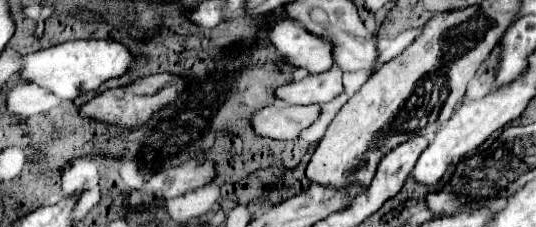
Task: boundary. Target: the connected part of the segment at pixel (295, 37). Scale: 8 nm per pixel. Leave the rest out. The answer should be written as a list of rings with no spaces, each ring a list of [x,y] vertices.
[[[277,20],[271,32],[271,44],[287,56],[287,62],[297,68],[307,68],[309,72],[329,70],[333,60],[333,42],[325,36],[311,34],[293,20]]]

